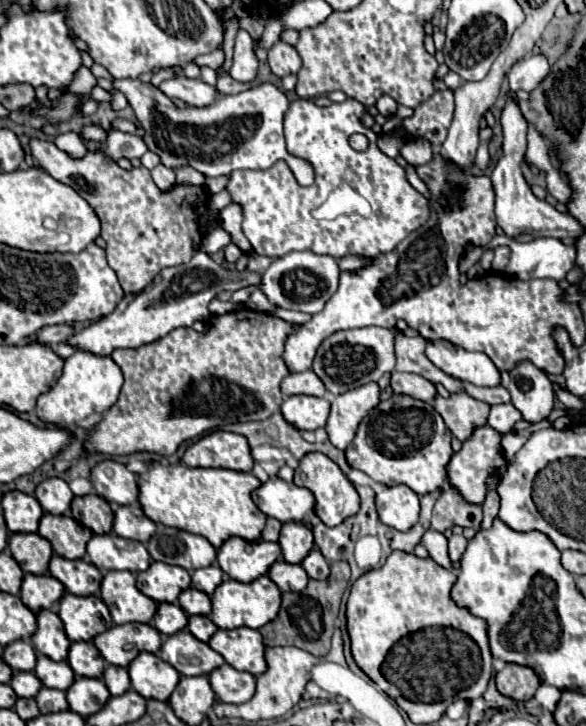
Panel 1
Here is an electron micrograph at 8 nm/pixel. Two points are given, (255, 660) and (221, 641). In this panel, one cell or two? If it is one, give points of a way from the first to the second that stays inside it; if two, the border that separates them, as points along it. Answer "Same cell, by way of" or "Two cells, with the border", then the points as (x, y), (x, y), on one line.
Same cell, by way of (256, 659), (244, 650), (227, 650)

